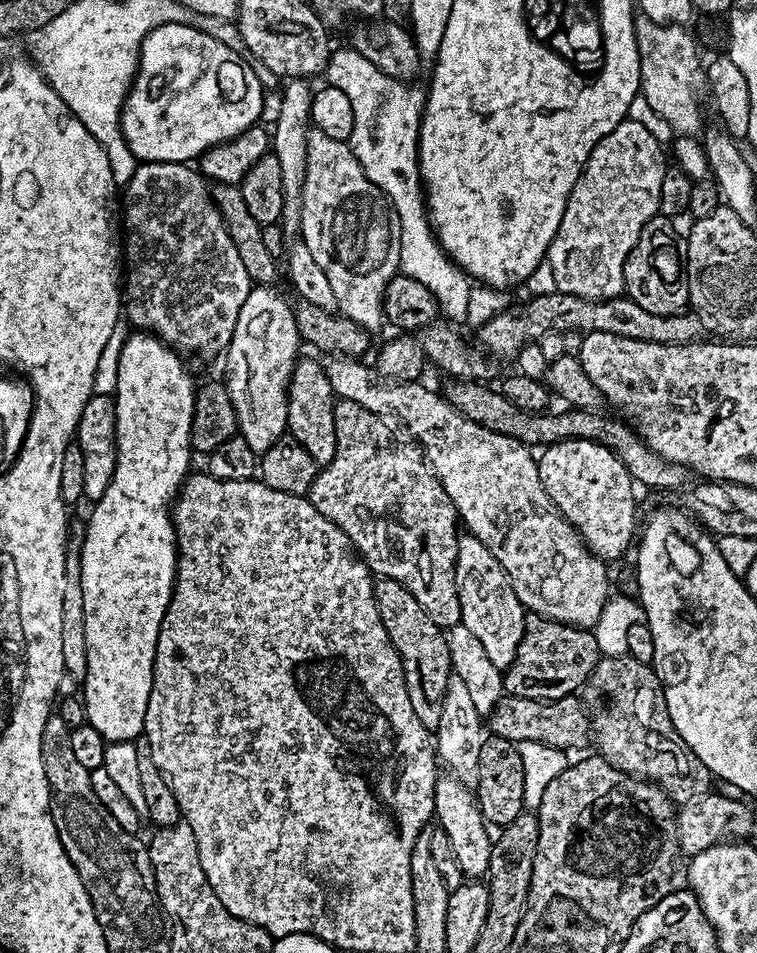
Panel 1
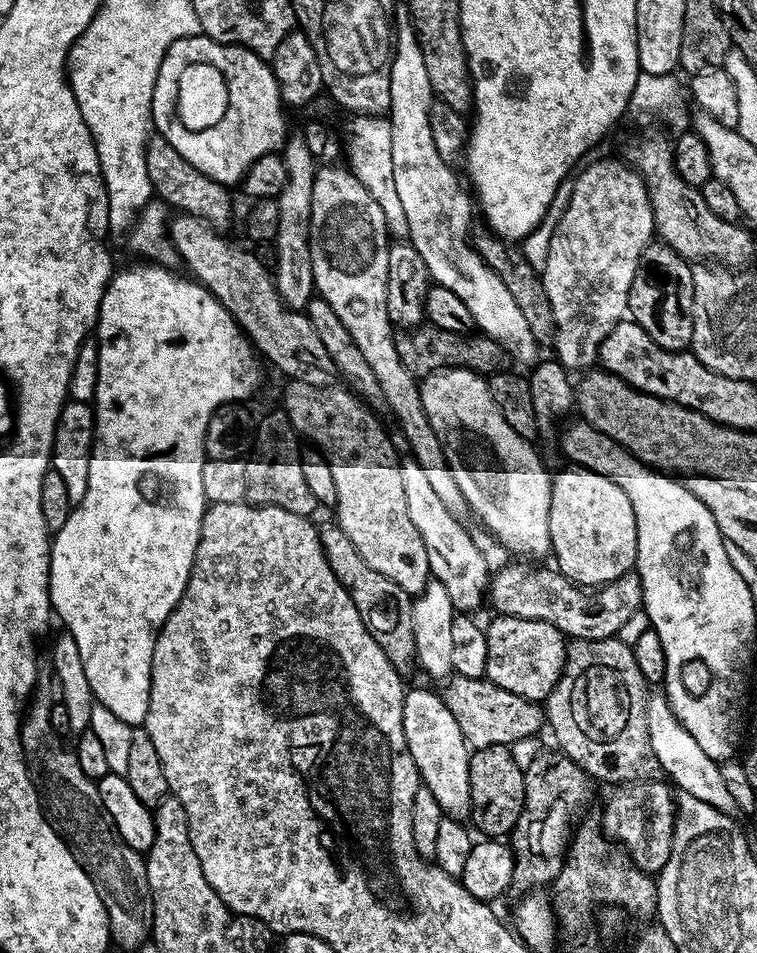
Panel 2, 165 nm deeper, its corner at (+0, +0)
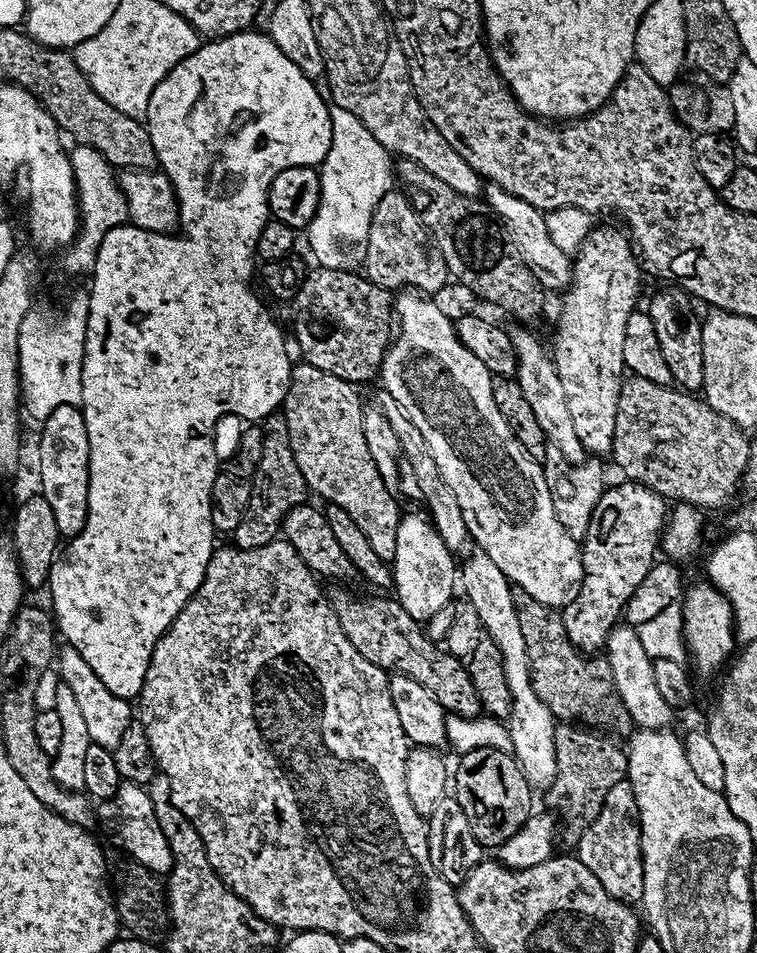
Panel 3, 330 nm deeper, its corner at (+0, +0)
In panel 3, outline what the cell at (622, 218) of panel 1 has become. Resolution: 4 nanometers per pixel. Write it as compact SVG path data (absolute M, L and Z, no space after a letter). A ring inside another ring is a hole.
M593 227L575 253L572 282L563 293L564 305L556 324L556 345L550 348L566 394L570 422L574 422L574 434L578 434L585 453L604 457L612 450L620 386L626 379L622 342L626 338L626 318L637 307L642 269L629 233L617 228Z

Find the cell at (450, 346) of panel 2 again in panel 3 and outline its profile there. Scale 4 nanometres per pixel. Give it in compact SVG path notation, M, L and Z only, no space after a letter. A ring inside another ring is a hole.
M313 267L302 282L298 294L290 301L290 308L292 332L296 335L296 344L300 347L301 354L304 355L301 356L303 363L318 370L326 370L326 374L334 374L353 386L360 386L368 376L368 368L379 369L384 361L384 354L390 343L388 319L391 321L394 316L394 296L389 289L373 284L367 275L352 271L348 268Z

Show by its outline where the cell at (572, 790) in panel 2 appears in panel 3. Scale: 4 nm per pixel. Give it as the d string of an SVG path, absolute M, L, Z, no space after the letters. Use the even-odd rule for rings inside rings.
M574 722L557 723L554 732L554 754L556 755L556 777L554 782L546 789L548 796L547 807L558 817L562 825L562 840L572 846L579 845L584 831L588 825L598 818L602 806L606 802L606 794L610 794L613 786L618 786L628 775L628 754L623 747L616 745L612 740L603 740L603 735L597 734L593 729Z

